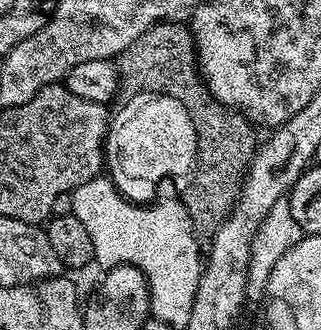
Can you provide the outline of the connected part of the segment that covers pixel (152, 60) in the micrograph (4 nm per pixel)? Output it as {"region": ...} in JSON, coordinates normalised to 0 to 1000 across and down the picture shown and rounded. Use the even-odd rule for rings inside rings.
{"region":[[[505,64],[458,88],[458,100],[421,112],[371,170],[371,276],[389,294],[445,285],[439,264],[477,264],[477,276],[551,276],[551,288],[589,312],[589,345],[614,361],[614,397],[626,397],[626,530],[614,530],[614,555],[589,567],[579,633],[604,703],[626,718],[657,718],[726,648],[807,418],[766,348],[723,336],[654,282],[611,188],[614,148],[601,139],[601,100],[586,79],[564,64]]]}

